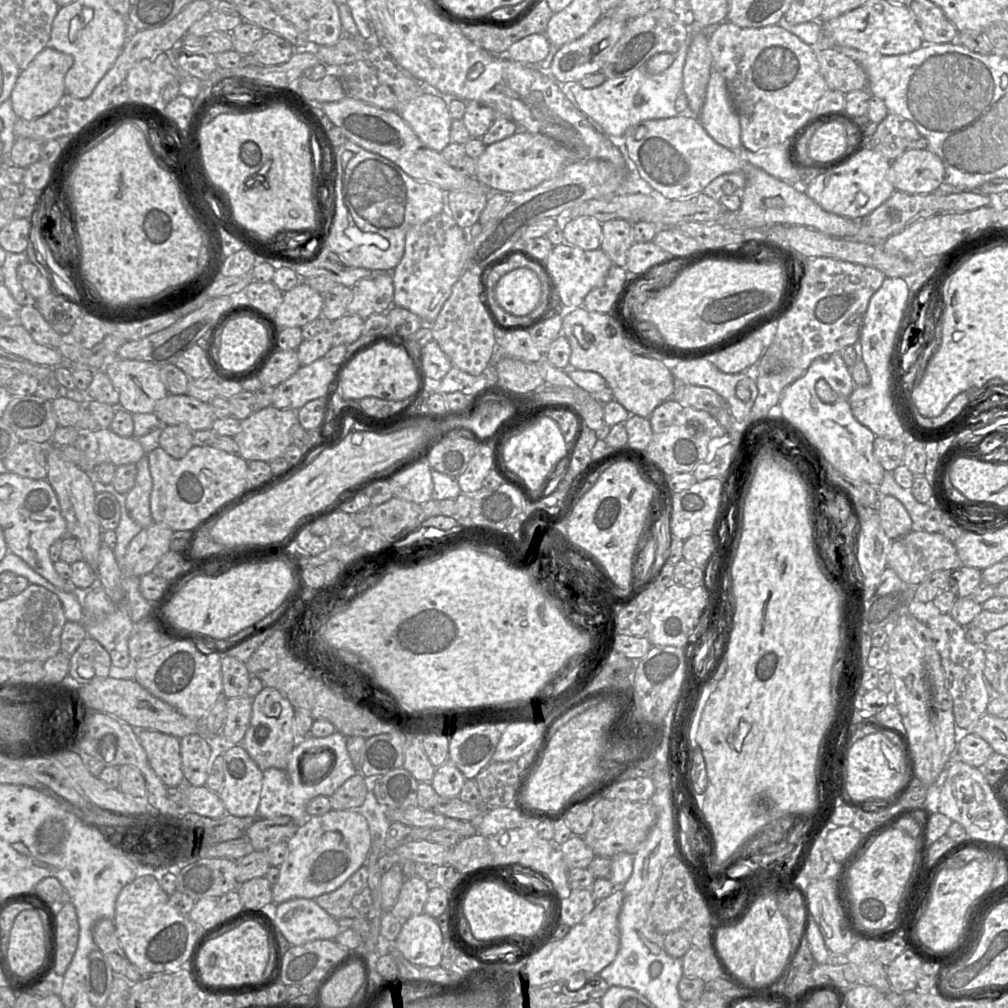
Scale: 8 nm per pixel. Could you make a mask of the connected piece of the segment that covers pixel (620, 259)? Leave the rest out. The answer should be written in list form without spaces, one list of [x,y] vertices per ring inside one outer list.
[[[611,219],[602,223],[603,239],[600,249],[613,265],[625,268],[629,248],[634,244],[632,223],[623,219]]]

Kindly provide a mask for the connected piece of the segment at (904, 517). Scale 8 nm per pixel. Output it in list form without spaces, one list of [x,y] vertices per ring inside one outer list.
[[[880,496],[877,512],[882,527],[891,540],[896,540],[914,529],[914,524],[907,510],[893,496]]]

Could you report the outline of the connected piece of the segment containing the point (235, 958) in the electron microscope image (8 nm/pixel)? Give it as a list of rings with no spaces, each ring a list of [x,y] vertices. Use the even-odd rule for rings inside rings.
[[[253,918],[213,937],[201,948],[197,965],[202,980],[212,985],[237,985],[261,981],[269,972],[274,960],[274,950],[268,928]]]

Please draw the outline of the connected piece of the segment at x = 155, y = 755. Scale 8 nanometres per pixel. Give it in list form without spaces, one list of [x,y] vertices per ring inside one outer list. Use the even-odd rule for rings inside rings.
[[[151,730],[138,731],[138,738],[150,766],[164,785],[167,788],[183,785],[180,739]]]

